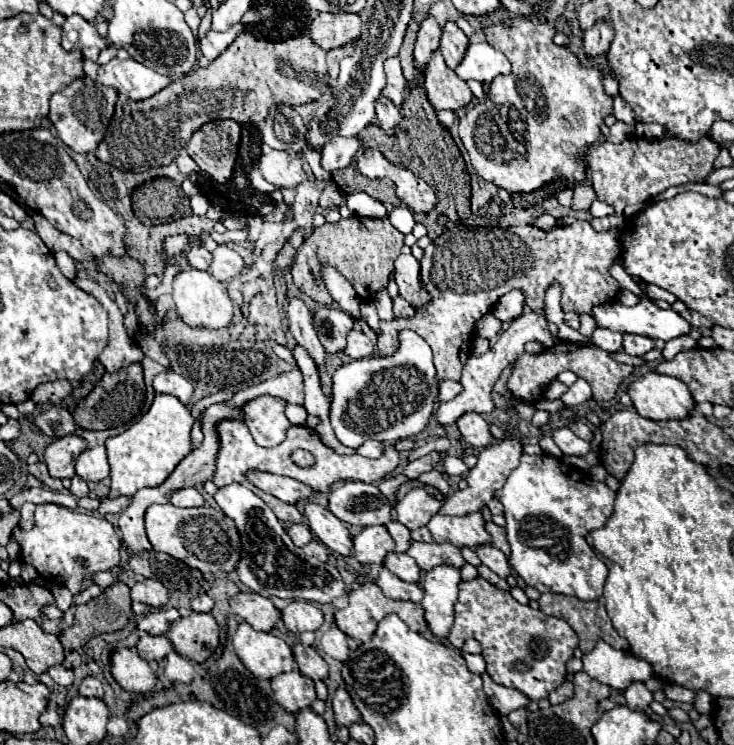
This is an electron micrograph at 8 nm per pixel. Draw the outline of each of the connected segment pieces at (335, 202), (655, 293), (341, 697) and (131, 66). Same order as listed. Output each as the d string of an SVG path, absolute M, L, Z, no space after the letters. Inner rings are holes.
M328 182L324 186L324 192L320 196L320 208L330 209L333 207L338 208L346 204L346 194L334 184L334 182Z
M647 284L647 293L652 300L664 300L668 304L674 304L678 300L674 294L670 294L668 290L664 290L660 286L654 286L654 284Z
M338 686L338 690L332 696L332 708L334 718L338 726L348 726L354 722L360 722L360 712L356 712L356 706L352 704L352 698L348 696L344 686Z
M112 58L108 64L98 66L92 60L84 60L84 74L94 82L116 88L132 100L146 100L170 84L168 76L154 72L152 68L128 58Z

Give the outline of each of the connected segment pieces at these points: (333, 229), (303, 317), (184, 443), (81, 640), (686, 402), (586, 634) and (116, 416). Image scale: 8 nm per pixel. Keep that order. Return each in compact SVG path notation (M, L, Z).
M352 216L348 220L342 218L338 224L326 222L324 226L314 228L312 234L304 240L302 248L296 252L296 260L292 264L294 284L318 304L334 304L318 270L320 264L332 264L340 274L344 274L352 282L360 300L368 302L376 296L376 290L388 284L390 274L394 270L394 260L400 254L402 246L404 246L404 234L398 232L386 218L374 220L374 218Z
M290 296L286 316L288 316L288 328L294 334L294 340L310 352L310 356L314 358L314 362L320 368L324 364L326 350L318 340L318 334L316 334L316 330L312 326L312 312L304 304L304 300L298 298L298 296Z
M156 394L150 410L126 432L106 440L112 490L110 498L116 496L134 496L140 488L160 486L176 468L176 464L192 452L190 448L190 430L194 418L190 410L170 394Z
M116 580L98 598L76 606L76 622L72 628L60 634L60 642L66 650L84 646L90 636L116 632L128 624L132 614L130 588Z
M646 372L628 386L628 394L636 412L650 420L672 420L684 418L694 408L688 386L674 378L658 372Z
M544 592L544 594L540 594L540 598L538 598L538 606L540 606L540 610L542 610L544 614L556 616L556 618L564 618L564 620L574 628L574 632L576 632L578 638L580 638L580 650L582 650L584 654L592 652L592 648L596 646L598 640L608 642L608 644L610 644L612 648L616 648L616 650L624 650L624 652L630 650L628 640L622 638L622 636L614 630L610 618L608 618L608 614L606 614L606 608L604 608L602 600L590 600L590 602L584 602L584 600L574 598L574 596L564 596L564 594Z
M132 364L128 368L122 368L112 374L104 374L102 380L96 384L96 388L74 408L74 420L78 428L84 430L106 430L116 426L126 426L128 422L134 422L142 414L142 406L146 400L146 386L142 378L142 366Z

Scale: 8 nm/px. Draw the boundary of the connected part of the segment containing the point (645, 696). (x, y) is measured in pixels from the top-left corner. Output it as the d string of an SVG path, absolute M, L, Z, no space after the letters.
M632 682L622 694L624 694L626 702L628 702L628 708L632 708L632 710L644 710L654 700L652 692L642 682Z

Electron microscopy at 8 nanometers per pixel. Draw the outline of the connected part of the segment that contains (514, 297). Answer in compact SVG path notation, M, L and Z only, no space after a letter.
M510 290L508 294L504 294L498 304L494 306L492 314L500 320L500 322L512 322L514 318L518 318L524 312L526 306L526 296L522 294L522 290Z

